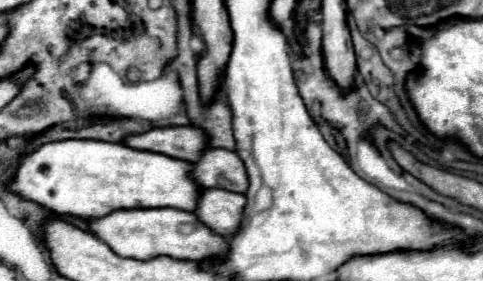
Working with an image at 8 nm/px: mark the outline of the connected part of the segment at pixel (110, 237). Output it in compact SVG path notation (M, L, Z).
M120 209L102 219L90 219L88 225L90 231L110 245L116 255L130 259L154 259L154 255L170 255L172 259L206 259L206 255L218 255L218 251L226 247L226 239L222 235L214 235L210 227L202 227L202 223L194 219L194 213L182 209Z

